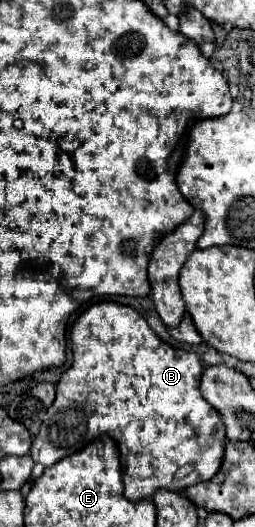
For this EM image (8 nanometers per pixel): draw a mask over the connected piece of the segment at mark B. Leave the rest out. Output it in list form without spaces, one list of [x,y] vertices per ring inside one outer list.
[[[112,301],[94,303],[86,309],[74,321],[70,337],[74,361],[72,367],[62,373],[56,385],[56,401],[46,411],[40,433],[32,439],[30,457],[34,463],[52,467],[60,459],[84,449],[98,435],[110,435],[120,447],[124,497],[128,501],[150,499],[154,491],[162,487],[182,491],[214,477],[218,465],[222,463],[226,437],[222,419],[198,393],[198,375],[202,375],[204,367],[196,353],[166,345],[156,337],[140,313]]]

